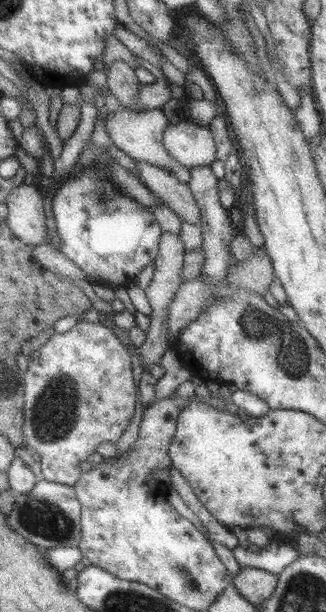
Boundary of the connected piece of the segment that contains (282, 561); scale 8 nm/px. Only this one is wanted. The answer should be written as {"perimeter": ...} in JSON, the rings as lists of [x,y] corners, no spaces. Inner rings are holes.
{"perimeter":[[[270,541],[257,553],[237,545],[232,549],[232,554],[241,568],[255,567],[273,575],[277,575],[300,555],[289,544],[280,544],[277,541]]]}

